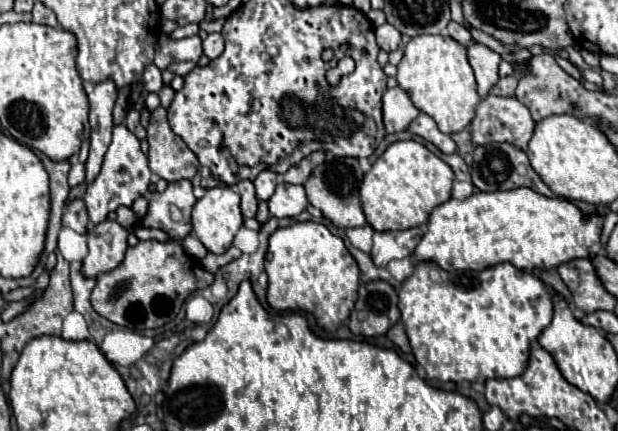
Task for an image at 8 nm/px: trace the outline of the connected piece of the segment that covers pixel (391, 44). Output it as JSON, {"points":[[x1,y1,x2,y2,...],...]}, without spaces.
{"points":[[389,23,379,25,379,27,375,29,375,35,377,35,377,45,379,45,383,51,387,51,387,53,395,51,395,49,401,45,401,33,399,33,393,25,389,25]]}

